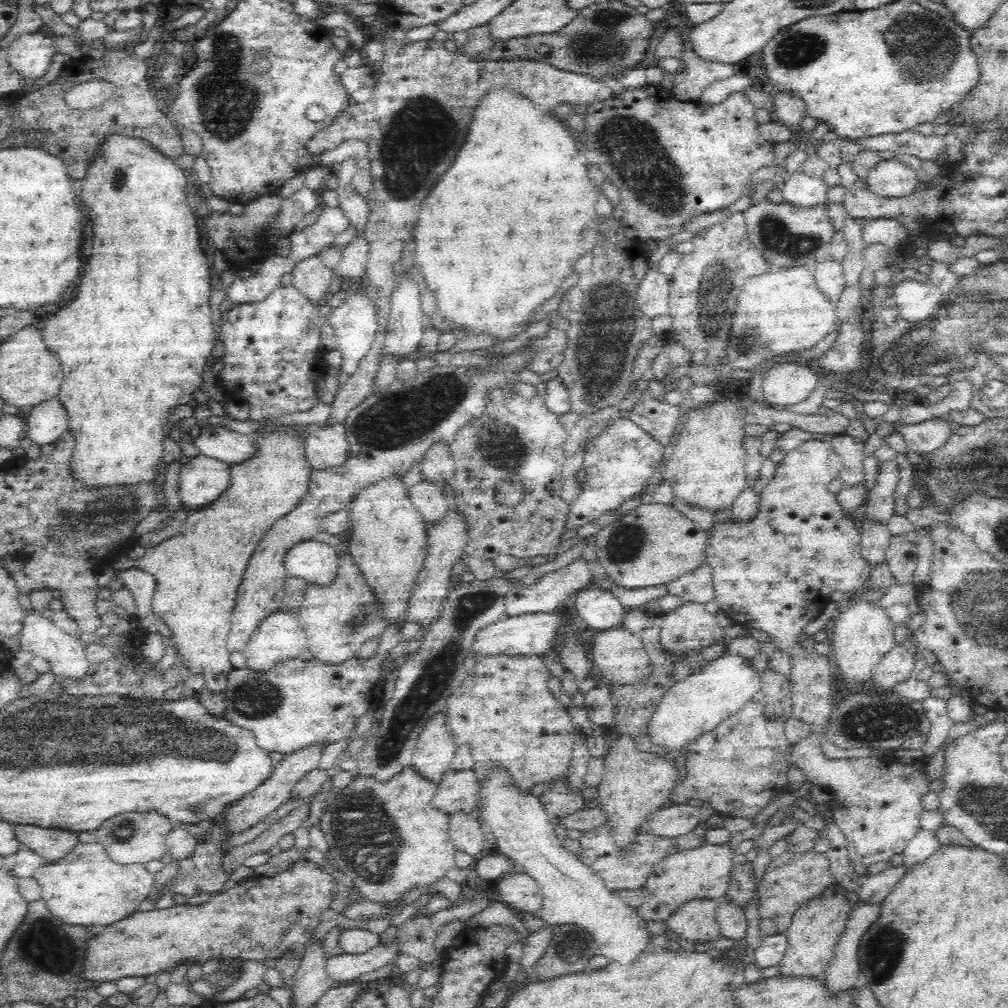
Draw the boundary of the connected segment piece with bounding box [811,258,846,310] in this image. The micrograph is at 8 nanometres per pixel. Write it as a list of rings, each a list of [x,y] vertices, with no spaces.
[[[836,258],[826,260],[820,264],[811,267],[814,272],[814,280],[818,290],[822,292],[826,300],[829,300],[834,310],[838,308],[838,301],[844,288],[846,281],[844,280],[844,267],[841,261]]]

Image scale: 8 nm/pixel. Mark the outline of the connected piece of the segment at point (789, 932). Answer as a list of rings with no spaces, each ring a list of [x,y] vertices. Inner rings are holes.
[[[832,886],[820,894],[820,898],[806,902],[791,918],[783,933],[786,937],[784,954],[777,964],[780,978],[817,978],[831,957],[832,947],[839,939],[846,913],[850,905],[846,903],[845,889]]]

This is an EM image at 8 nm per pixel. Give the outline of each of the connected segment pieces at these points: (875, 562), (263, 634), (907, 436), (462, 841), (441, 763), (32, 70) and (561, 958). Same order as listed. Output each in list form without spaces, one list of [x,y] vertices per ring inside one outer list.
[[[862,522],[861,556],[868,563],[870,571],[877,570],[889,558],[888,550],[891,536],[886,526],[874,526]]]
[[[283,609],[264,617],[256,631],[244,644],[242,651],[249,669],[265,671],[284,659],[295,659],[307,648],[307,635],[295,614]]]
[[[933,418],[921,423],[901,426],[898,432],[902,433],[910,451],[934,453],[946,444],[954,429],[953,423],[941,418]]]
[[[473,814],[450,816],[449,835],[458,852],[470,854],[474,858],[481,857],[490,850]]]
[[[440,712],[426,724],[424,732],[420,734],[411,769],[420,778],[438,785],[448,772],[455,754],[456,747],[443,729],[443,713]]]
[[[28,34],[10,44],[7,59],[17,77],[35,81],[50,70],[54,54],[56,50],[51,38],[43,34]]]
[[[575,924],[556,925],[550,946],[534,964],[534,974],[540,982],[584,972],[588,962],[598,955],[590,935]]]

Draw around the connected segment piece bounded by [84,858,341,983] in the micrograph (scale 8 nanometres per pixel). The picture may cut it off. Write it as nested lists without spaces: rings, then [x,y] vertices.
[[[301,859],[292,863],[286,870],[272,876],[258,875],[258,878],[246,878],[246,884],[234,886],[208,896],[202,904],[174,904],[169,908],[138,911],[106,927],[90,940],[90,948],[86,956],[84,976],[95,981],[106,982],[117,978],[136,976],[148,978],[168,974],[180,966],[203,966],[206,962],[222,962],[228,958],[242,962],[271,961],[275,963],[292,952],[302,952],[306,944],[315,935],[322,916],[332,908],[336,892],[341,889],[340,883],[334,879],[321,865]]]

